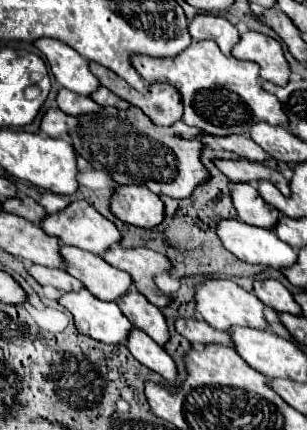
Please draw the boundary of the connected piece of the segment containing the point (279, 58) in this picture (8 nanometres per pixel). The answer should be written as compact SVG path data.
M246 31L240 35L240 41L234 45L232 55L238 59L248 59L260 65L260 77L276 83L286 85L290 77L290 65L284 59L282 45L262 33Z

